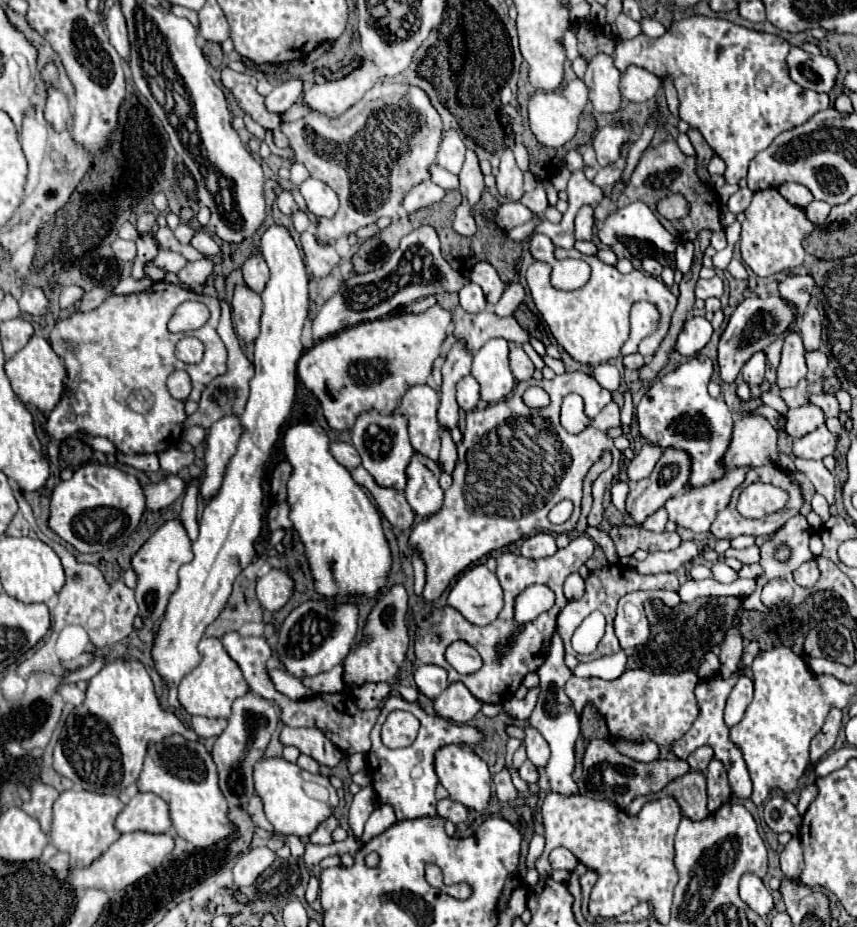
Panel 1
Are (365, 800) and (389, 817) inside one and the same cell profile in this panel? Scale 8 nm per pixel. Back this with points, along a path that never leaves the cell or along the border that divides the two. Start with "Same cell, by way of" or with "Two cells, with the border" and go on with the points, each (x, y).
Two cells, with the border (360, 837), (363, 835), (364, 827), (367, 823), (367, 820), (369, 819), (369, 816), (373, 813), (373, 810), (375, 810), (375, 808), (379, 804)

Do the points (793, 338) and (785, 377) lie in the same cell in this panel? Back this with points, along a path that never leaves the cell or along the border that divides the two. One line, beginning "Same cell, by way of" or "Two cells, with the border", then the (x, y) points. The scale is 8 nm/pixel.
Same cell, by way of (795, 351)

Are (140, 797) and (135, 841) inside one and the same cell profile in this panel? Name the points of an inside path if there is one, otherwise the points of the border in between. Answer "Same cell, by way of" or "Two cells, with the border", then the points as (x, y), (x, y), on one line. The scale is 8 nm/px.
Two cells, with the border (122, 834), (136, 831), (148, 832), (153, 834), (173, 832)

